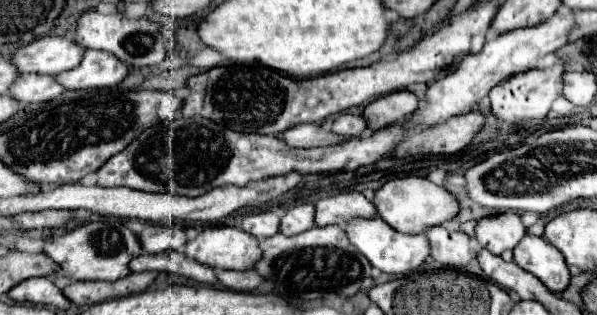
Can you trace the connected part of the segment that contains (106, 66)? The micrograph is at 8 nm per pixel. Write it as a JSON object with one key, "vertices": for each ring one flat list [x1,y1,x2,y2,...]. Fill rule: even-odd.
{"vertices":[[86,50,80,66,58,74,56,80,68,90,90,90,118,86,128,74,130,66,118,62,114,54,106,54,104,50]]}

